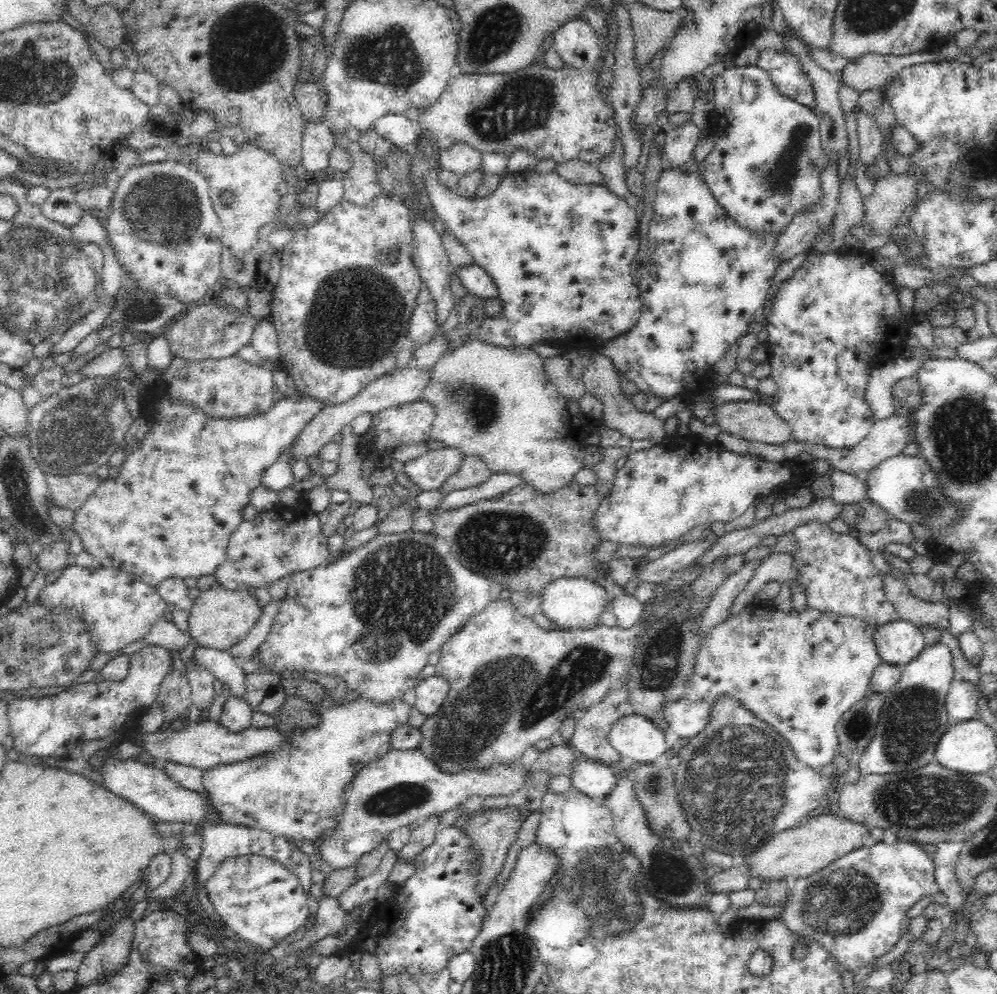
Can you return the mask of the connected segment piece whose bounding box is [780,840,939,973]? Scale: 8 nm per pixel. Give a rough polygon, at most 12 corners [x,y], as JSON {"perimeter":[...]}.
{"perimeter":[[880,841],[787,890],[792,935],[855,973],[939,892],[927,849]]}

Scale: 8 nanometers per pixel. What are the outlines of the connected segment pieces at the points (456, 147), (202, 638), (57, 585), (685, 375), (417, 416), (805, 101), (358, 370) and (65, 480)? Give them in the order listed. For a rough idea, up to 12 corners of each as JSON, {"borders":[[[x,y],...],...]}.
{"borders":[[[454,142],[439,166],[458,176],[480,169],[483,152]],[[203,590],[188,610],[197,647],[229,651],[261,614],[246,591]],[[67,565],[37,598],[89,624],[96,651],[140,640],[169,614],[124,570]],[[657,181],[641,315],[598,346],[663,402],[707,391],[767,302],[776,233]],[[424,400],[372,419],[378,458],[431,439],[436,409]],[[760,51],[757,65],[784,96],[815,112],[815,90],[792,53]],[[343,198],[280,249],[301,398],[396,369],[424,286],[410,207]],[[97,473],[47,476],[52,504],[74,512],[104,482]]]}

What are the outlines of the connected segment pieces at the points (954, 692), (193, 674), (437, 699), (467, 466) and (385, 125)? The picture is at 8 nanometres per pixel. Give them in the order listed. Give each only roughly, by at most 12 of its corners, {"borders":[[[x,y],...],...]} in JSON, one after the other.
{"borders":[[[951,682],[945,698],[950,725],[976,718],[980,690]],[[186,668],[192,705],[200,713],[209,710],[218,695],[215,676],[209,670]],[[434,675],[420,679],[413,707],[429,717],[438,712],[449,682]],[[464,455],[460,468],[442,482],[445,495],[488,480],[481,458]],[[386,114],[372,126],[392,149],[411,149],[417,124],[405,114]]]}

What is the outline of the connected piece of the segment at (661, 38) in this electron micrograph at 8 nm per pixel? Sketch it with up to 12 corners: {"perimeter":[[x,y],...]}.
{"perimeter":[[628,4],[639,70],[662,52],[688,14]]}

